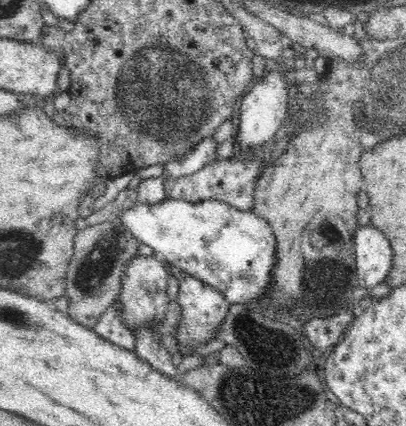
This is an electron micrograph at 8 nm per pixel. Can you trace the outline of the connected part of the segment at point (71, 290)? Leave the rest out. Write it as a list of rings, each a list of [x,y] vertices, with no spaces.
[[[119,218],[112,222],[87,226],[77,233],[72,261],[66,276],[65,296],[69,301],[67,315],[82,327],[93,329],[120,293],[121,275],[127,263],[138,255],[138,245],[141,241],[123,227]]]

